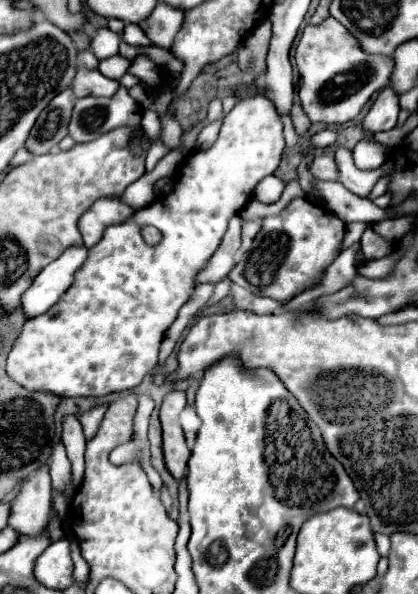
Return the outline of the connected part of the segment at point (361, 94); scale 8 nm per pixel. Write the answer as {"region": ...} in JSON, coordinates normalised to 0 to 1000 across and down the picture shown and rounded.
{"region":[[[785,29],[770,42],[756,45],[737,42],[727,49],[722,66],[708,79],[708,109],[718,120],[713,163],[722,170],[727,190],[746,207],[775,207],[775,210],[818,210],[852,200],[852,194],[885,170],[885,163],[933,140],[933,126],[943,116],[938,99],[919,99],[914,93],[871,93],[852,66],[842,66],[842,59],[833,59],[833,52],[799,29]]]}

